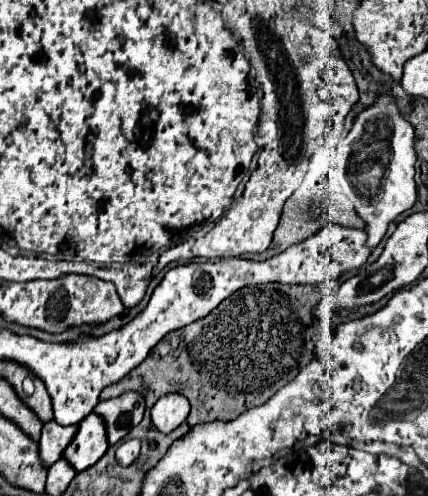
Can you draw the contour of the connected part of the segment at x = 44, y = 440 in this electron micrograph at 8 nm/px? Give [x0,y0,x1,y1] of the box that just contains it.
[38,422,76,468]

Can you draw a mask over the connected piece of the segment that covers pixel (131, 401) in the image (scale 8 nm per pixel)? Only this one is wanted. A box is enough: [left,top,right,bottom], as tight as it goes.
[94,392,144,444]

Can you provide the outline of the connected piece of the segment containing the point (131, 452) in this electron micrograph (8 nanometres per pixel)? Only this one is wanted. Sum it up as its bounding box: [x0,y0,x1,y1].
[116,438,140,466]

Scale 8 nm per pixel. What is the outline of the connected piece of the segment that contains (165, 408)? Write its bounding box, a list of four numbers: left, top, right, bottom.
[150,394,190,434]

